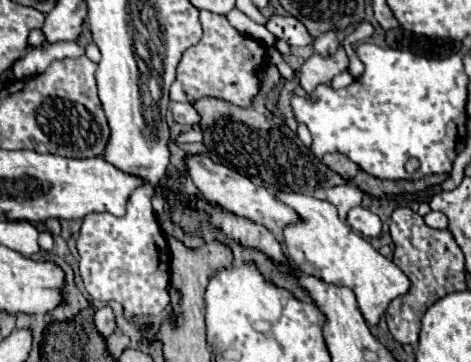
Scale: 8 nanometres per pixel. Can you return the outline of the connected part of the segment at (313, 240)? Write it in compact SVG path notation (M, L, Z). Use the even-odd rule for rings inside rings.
M278 193L278 199L292 207L300 217L300 223L288 225L288 229L284 229L288 253L298 269L306 275L322 279L324 283L352 289L366 323L372 327L378 325L390 301L408 293L410 289L410 279L404 275L404 271L398 269L390 259L380 255L364 237L346 227L346 223L338 217L336 207L328 201L296 193Z

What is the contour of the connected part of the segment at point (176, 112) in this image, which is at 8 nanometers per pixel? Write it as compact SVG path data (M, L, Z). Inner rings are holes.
M170 101L170 111L172 111L174 121L180 123L180 125L196 125L196 123L200 123L200 115L196 113L196 109L192 109L190 103Z

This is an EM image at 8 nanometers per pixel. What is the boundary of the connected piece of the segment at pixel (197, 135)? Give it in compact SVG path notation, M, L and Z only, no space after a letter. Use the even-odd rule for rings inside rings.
M192 127L192 129L186 129L186 131L182 131L182 133L176 137L176 143L192 143L202 141L203 133L200 131L200 127Z

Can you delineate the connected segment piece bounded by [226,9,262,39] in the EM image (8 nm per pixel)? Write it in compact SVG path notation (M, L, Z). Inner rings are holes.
M232 9L226 17L228 17L228 21L230 21L240 33L244 33L244 35L248 35L248 37L254 37L254 39L260 39L260 37L262 37L262 25L258 25L256 21L252 21L250 17L246 17L242 11Z

